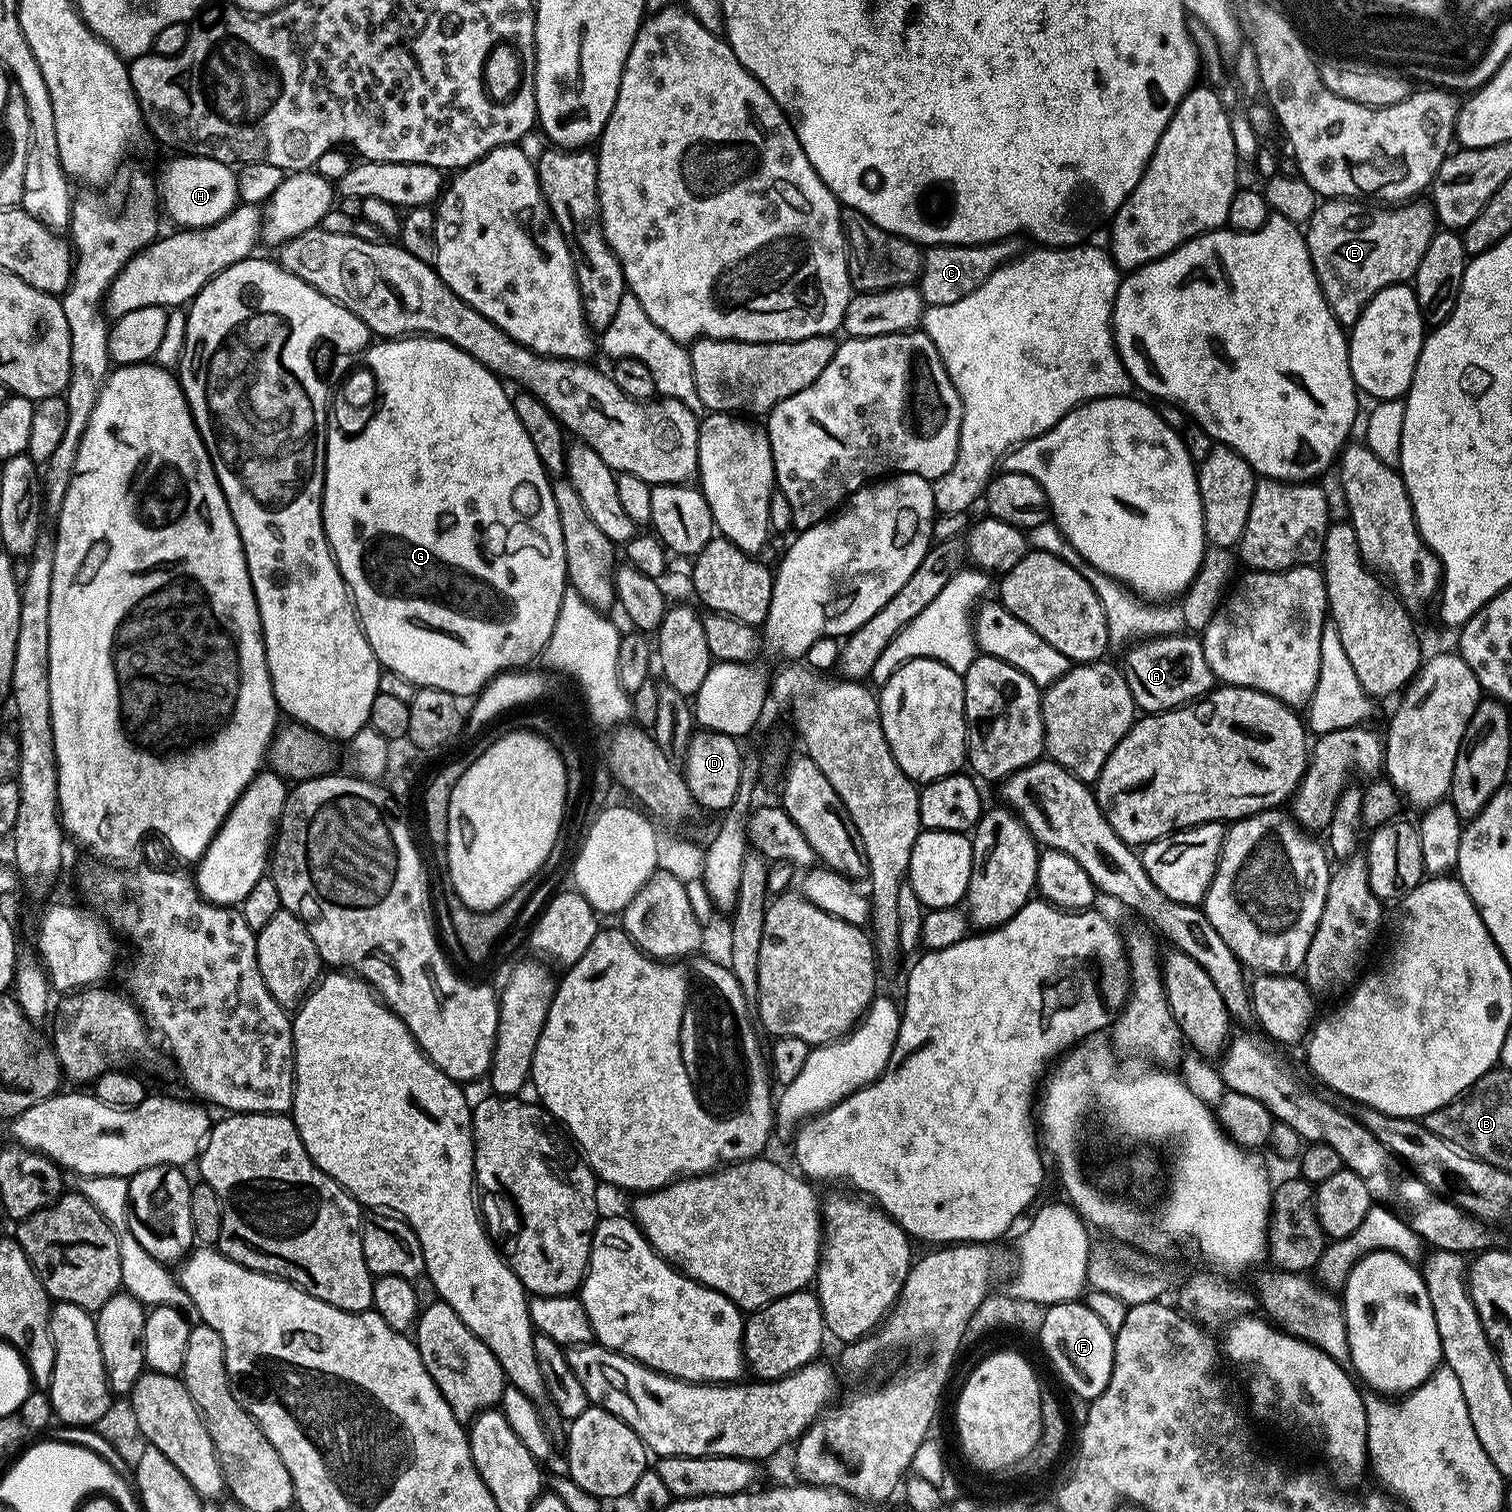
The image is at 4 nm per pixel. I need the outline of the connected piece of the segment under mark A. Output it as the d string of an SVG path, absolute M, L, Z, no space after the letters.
M1199 635L1156 636L1152 640L1133 643L1128 650L1122 671L1141 713L1168 712L1171 708L1181 707L1213 691L1214 677L1206 662Z

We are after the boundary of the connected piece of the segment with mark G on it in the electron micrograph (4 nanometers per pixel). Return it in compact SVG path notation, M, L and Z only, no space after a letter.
M434 336L384 338L369 343L362 359L372 364L376 376L380 376L380 412L376 412L376 420L364 428L364 436L356 436L356 440L348 440L348 432L328 433L328 445L324 447L324 518L330 522L328 545L348 585L360 627L381 665L419 687L446 690L457 698L472 698L500 673L531 665L528 663L543 653L554 630L568 584L568 571L552 480L534 450L534 442L530 442L530 434L526 434L522 422L518 422L513 397L503 388L501 377L458 346Z

